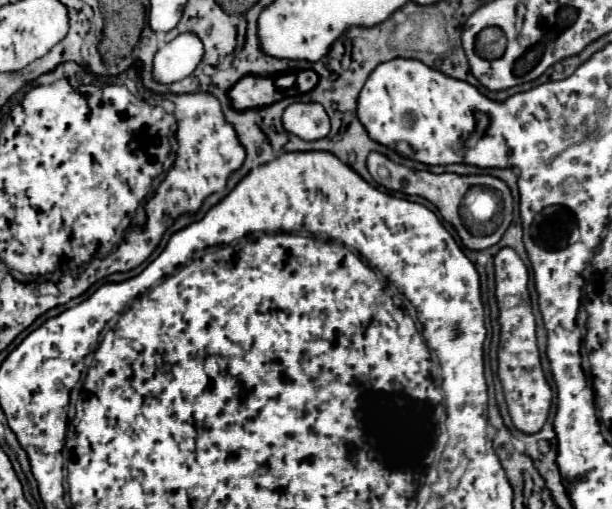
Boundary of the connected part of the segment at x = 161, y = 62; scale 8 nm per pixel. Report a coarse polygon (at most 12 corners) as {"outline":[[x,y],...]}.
{"outline":[[183,33],[153,57],[153,79],[177,83],[203,59],[201,41]]}

